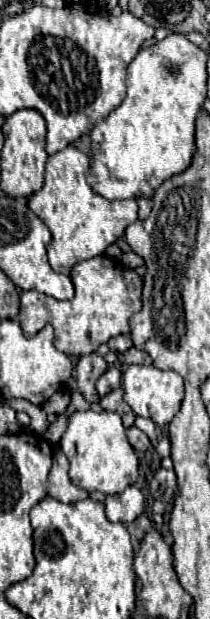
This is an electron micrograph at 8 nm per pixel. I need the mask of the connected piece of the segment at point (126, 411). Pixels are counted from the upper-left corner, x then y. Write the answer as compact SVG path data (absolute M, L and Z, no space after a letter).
M118 388L118 390L112 390L112 392L106 394L106 396L102 396L100 406L102 406L104 410L108 410L108 412L116 412L116 414L120 414L120 416L122 416L122 422L124 422L126 428L130 428L130 426L134 424L134 412L132 412L132 408L124 402L124 398L122 398L122 390L120 390L120 388Z

